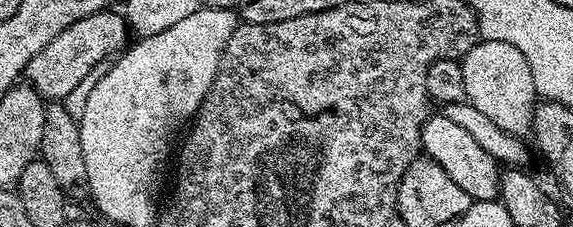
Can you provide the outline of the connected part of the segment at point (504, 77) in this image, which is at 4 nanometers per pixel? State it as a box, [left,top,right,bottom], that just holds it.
[459,39,538,136]

